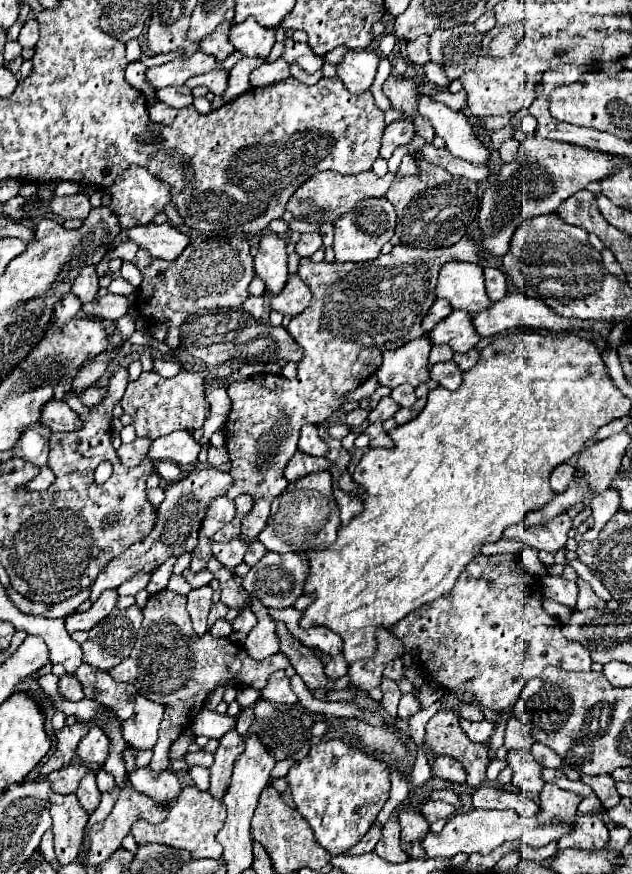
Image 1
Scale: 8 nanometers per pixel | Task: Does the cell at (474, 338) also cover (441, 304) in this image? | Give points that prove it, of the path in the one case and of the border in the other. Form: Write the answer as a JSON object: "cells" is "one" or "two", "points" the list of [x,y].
{"cells":"two","points":[[427,333],[431,332],[442,320],[444,320],[445,317],[448,317],[453,312],[453,309]]}

